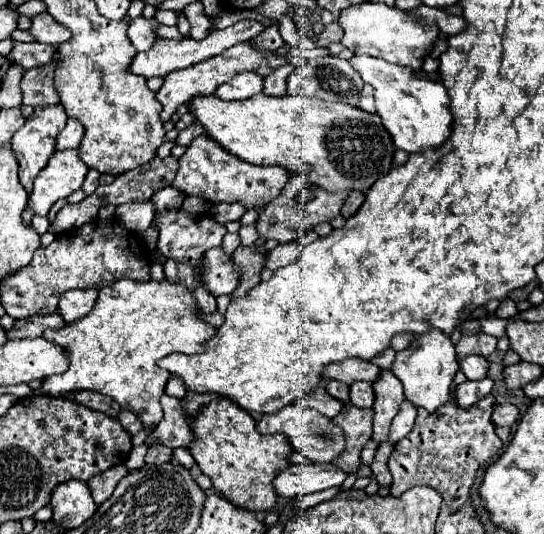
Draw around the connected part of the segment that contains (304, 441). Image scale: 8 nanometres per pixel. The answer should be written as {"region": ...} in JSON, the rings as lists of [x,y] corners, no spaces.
{"region":[[[300,402],[288,404],[282,410],[278,410],[276,414],[264,414],[258,422],[258,430],[264,434],[286,434],[286,438],[290,440],[290,444],[294,446],[294,450],[298,450],[300,454],[304,454],[310,462],[320,462],[320,464],[330,464],[334,458],[338,458],[342,454],[342,450],[346,448],[346,438],[344,438],[344,430],[338,428],[330,418],[326,418],[324,414],[318,414],[316,410],[302,406]]]}

